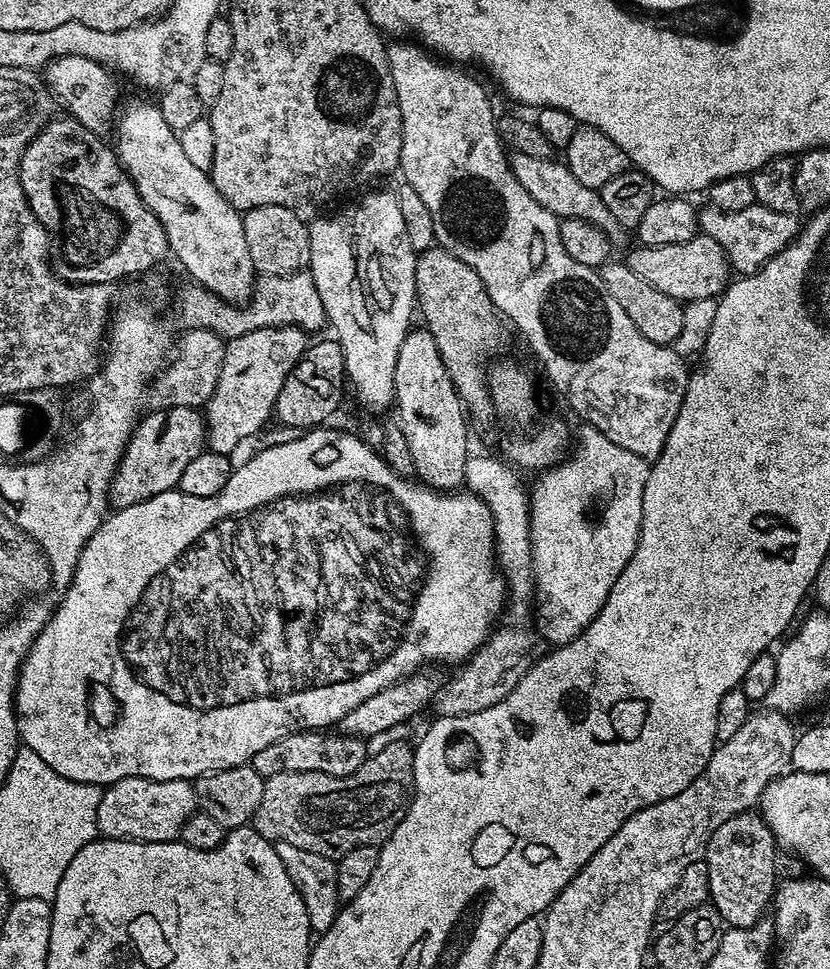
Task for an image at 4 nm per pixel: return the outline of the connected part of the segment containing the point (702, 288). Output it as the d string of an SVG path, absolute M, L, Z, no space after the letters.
M698 234L690 242L670 246L645 247L642 275L654 290L662 290L670 298L681 302L688 300L708 300L719 297L730 283L730 265L724 257L722 246L714 238Z

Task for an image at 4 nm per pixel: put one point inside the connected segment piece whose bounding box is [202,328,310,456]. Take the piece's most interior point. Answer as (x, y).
(255, 365)

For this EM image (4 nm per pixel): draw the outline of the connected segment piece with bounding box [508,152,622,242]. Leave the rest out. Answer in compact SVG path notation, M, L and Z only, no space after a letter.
M512 152L508 156L508 165L514 178L518 178L519 184L526 189L526 194L530 194L530 198L534 198L538 206L546 206L546 210L550 210L550 214L560 220L578 218L582 222L590 222L602 229L609 240L619 241L618 238L622 235L620 223L614 218L614 214L610 214L610 210L606 210L599 191L590 186L582 186L582 182L578 182L578 178L570 174L567 164L556 158L530 158L530 154Z

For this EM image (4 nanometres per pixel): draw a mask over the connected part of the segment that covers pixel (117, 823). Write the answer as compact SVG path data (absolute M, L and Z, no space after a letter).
M141 776L122 778L101 791L96 830L110 840L150 842L175 841L183 824L197 811L196 789L187 780L147 780Z

